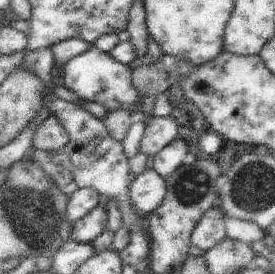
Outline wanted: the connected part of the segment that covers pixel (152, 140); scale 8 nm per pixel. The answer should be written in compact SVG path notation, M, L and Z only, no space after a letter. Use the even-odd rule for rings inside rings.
M152 117L145 125L145 134L141 139L140 152L145 155L157 155L161 149L179 138L179 125L171 117Z

